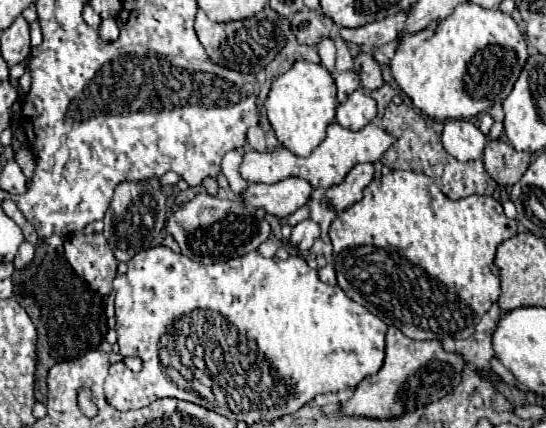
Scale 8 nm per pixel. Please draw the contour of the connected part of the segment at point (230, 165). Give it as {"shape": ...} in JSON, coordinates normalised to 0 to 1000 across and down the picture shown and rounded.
{"shape":[[[427,350],[427,355],[416,355],[408,364],[408,379],[405,379],[405,397],[419,425],[419,439],[427,444],[430,458],[441,453],[441,439],[449,439],[449,421],[441,421],[441,407],[438,407],[438,383],[441,383],[441,355],[438,350]]]}

